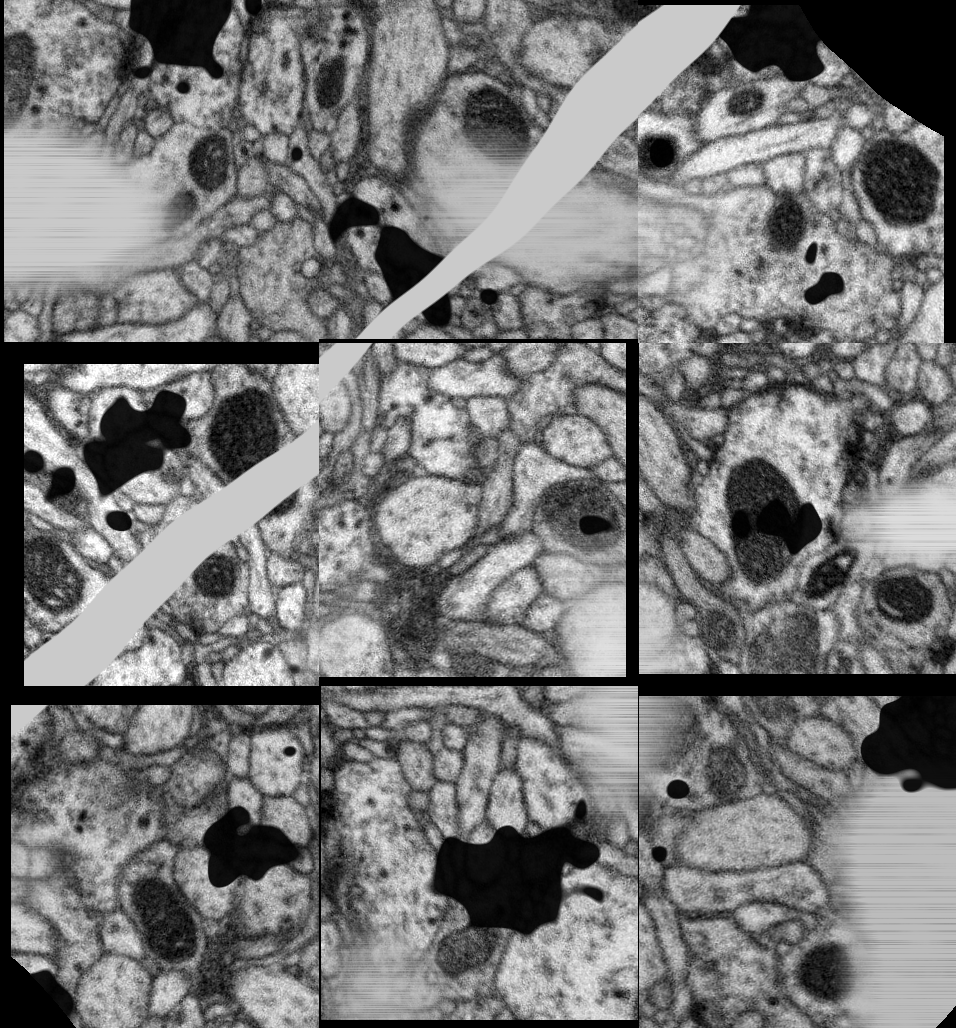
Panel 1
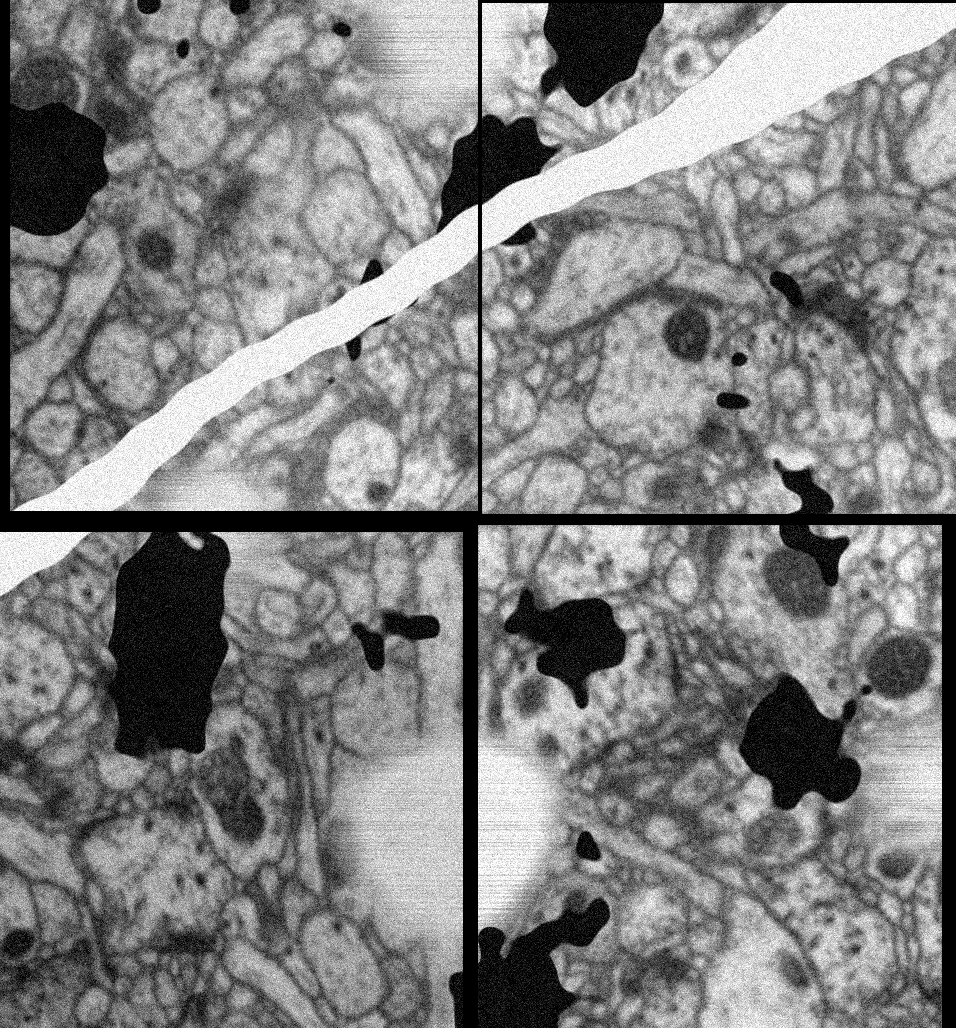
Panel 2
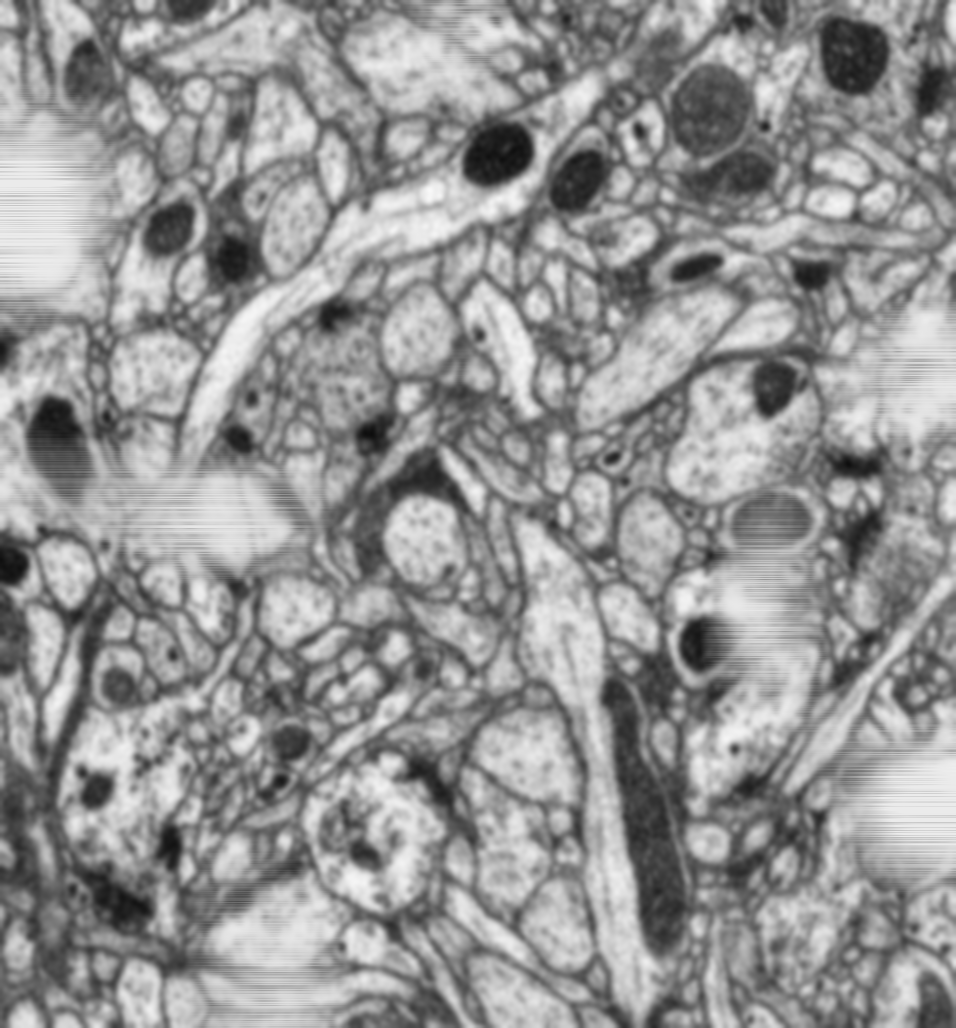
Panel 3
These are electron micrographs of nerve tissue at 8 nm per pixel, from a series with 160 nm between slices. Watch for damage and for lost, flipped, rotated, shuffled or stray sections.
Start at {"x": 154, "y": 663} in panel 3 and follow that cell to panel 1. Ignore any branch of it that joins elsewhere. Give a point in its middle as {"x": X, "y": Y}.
{"x": 286, "y": 820}

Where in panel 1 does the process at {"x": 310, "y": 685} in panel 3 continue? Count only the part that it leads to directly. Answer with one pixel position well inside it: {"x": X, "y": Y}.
{"x": 415, "y": 759}

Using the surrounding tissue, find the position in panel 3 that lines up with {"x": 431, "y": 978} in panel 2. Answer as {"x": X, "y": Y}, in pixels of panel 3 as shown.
{"x": 613, "y": 1013}

